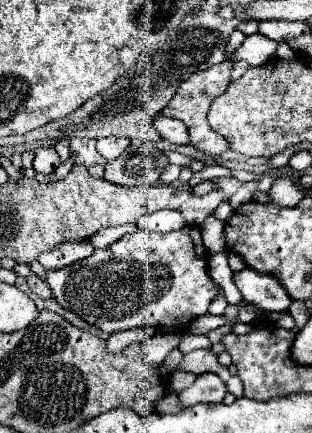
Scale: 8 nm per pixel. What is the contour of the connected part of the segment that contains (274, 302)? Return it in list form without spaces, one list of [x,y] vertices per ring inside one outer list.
[[[243,268],[233,272],[233,282],[243,294],[243,300],[255,304],[265,312],[283,312],[291,306],[291,296],[283,290],[283,284],[275,280],[271,274],[253,272],[253,268]]]

